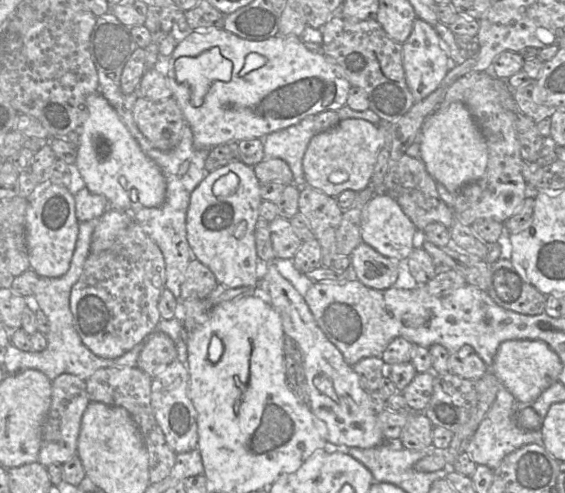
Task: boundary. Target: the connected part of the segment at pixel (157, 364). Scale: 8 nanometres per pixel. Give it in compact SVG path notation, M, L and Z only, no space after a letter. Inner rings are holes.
M154 330L145 339L144 347L137 359L137 367L154 377L176 359L175 342L166 333Z

